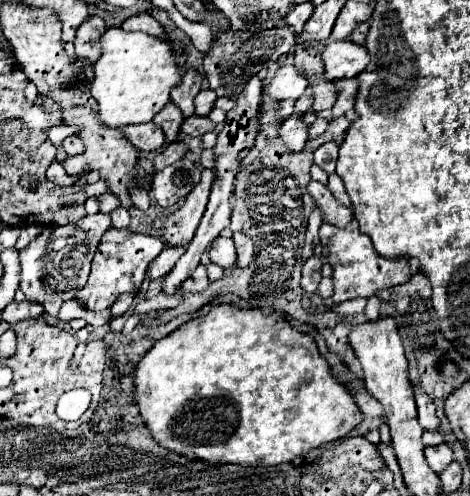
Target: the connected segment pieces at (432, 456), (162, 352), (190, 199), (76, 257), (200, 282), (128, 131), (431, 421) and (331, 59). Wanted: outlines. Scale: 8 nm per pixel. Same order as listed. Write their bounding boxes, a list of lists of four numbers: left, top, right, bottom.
[[424,443,452,475],[134,305,364,467],[162,169,214,247],[20,213,110,317],[182,265,208,293],[124,123,164,151],[416,389,440,431],[322,41,368,81]]

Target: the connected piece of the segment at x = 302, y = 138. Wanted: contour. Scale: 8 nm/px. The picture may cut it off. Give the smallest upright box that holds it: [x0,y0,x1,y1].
[278,115,308,153]

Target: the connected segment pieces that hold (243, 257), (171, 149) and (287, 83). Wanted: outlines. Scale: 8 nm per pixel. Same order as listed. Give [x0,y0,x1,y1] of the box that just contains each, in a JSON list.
[[232,233,254,267],[154,141,188,171],[264,65,308,101]]

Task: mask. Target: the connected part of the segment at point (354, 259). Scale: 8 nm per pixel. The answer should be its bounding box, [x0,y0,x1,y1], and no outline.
[320,223,410,305]

